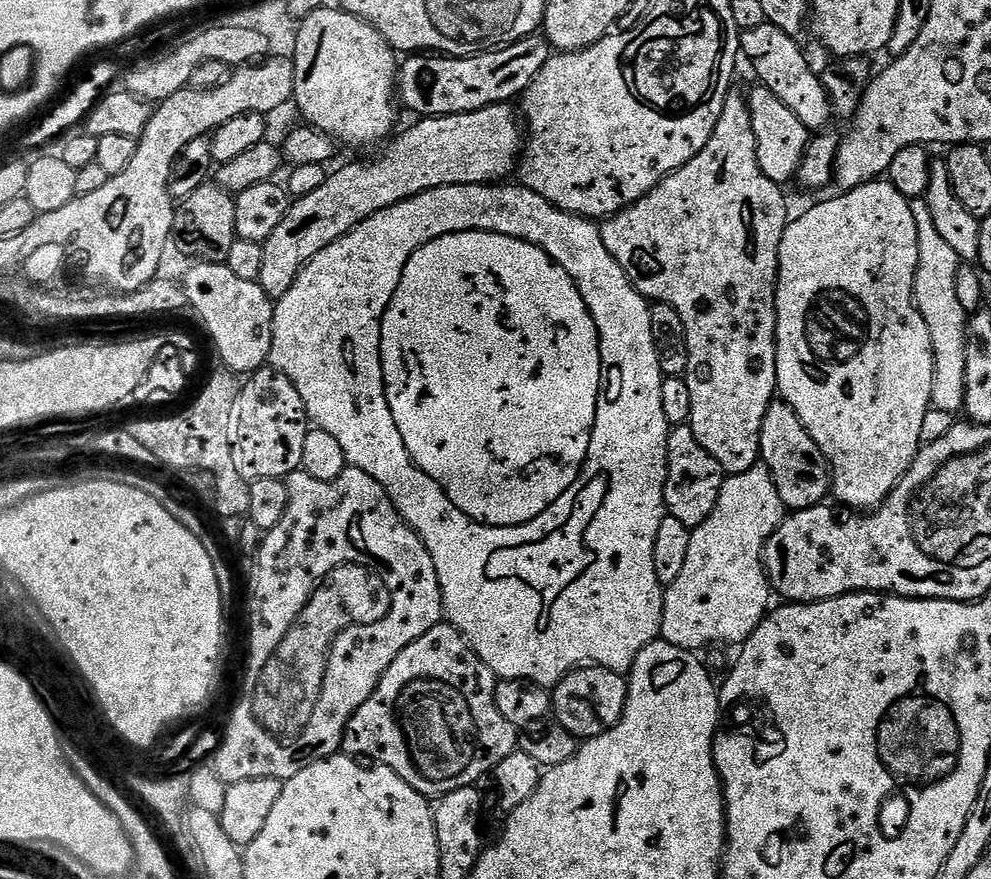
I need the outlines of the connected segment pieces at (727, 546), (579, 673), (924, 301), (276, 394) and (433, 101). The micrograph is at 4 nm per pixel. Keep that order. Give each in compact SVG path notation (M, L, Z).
M757 462L754 467L742 474L728 476L725 479L722 490L718 494L718 506L714 506L710 518L706 518L706 522L702 522L697 528L691 529L690 548L687 551L686 562L683 563L682 574L675 579L672 585L666 588L664 593L664 617L660 623L660 636L662 639L670 646L678 646L687 652L699 653L700 648L708 648L711 644L736 644L735 646L740 646L750 638L750 634L764 621L764 617L770 611L768 599L773 599L774 593L772 585L768 582L768 575L764 572L764 547L768 539L774 534L774 530L778 530L778 526L783 522L785 515L786 509L782 498L778 498L778 486L774 486L774 478L768 467L762 462Z
M585 666L571 672L562 682L551 689L551 715L570 734L581 741L593 740L598 734L610 730L621 718L628 697L627 679L608 668Z
M922 198L911 201L914 222L918 226L918 270L914 278L916 305L930 330L930 342L934 354L934 390L932 408L953 414L965 411L966 398L966 344L970 314L962 310L958 302L958 270L962 261L958 254L938 234L934 218L930 218L930 206Z
M270 366L259 368L243 381L238 402L234 402L234 414L230 414L234 470L249 482L258 478L284 480L290 473L301 471L302 450L309 427L304 403L290 378Z
M540 34L478 56L412 54L398 68L398 100L420 118L466 114L491 104L512 102L532 85L553 54L552 45Z

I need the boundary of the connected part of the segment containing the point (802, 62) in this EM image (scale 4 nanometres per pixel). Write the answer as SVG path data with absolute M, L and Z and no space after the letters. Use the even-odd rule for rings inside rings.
M765 23L754 30L746 30L740 34L740 51L743 59L752 63L756 76L763 87L769 88L790 110L802 121L809 133L820 134L834 117L834 105L831 96L824 88L824 81L819 71L812 69L810 61L804 57L800 49L801 41L795 36L786 34L786 30L778 30L778 26Z

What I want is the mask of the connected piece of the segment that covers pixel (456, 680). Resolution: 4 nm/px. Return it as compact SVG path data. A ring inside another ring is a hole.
M435 624L394 658L386 674L382 674L374 694L370 694L352 715L344 731L343 755L363 758L373 765L394 770L398 778L410 782L414 790L429 798L479 785L487 772L489 775L502 758L518 748L517 728L502 718L498 702L494 702L497 683L498 678L490 666L486 666L484 659L453 624Z

